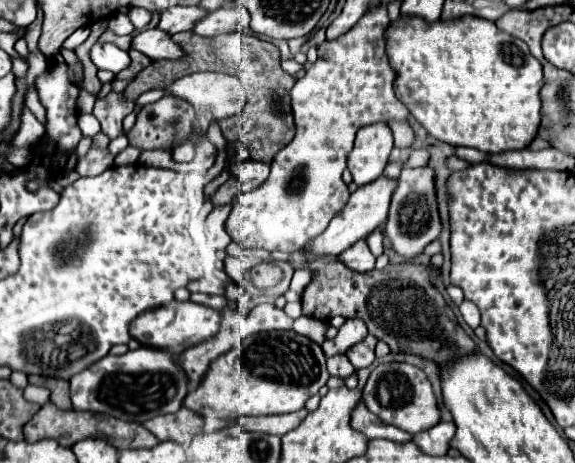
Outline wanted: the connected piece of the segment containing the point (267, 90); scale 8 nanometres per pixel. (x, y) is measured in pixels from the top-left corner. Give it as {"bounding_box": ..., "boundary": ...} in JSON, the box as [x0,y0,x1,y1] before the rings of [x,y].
{"bounding_box":[116,33,296,163],"boundary":[[[176,33],[174,41],[188,53],[188,57],[184,57],[182,60],[162,60],[162,73],[157,61],[152,61],[150,57],[142,55],[136,49],[130,49],[130,59],[132,59],[130,67],[126,67],[124,71],[120,71],[116,75],[116,79],[134,79],[136,77],[126,87],[126,97],[134,101],[144,91],[164,89],[174,79],[180,79],[182,75],[190,75],[194,71],[218,71],[218,73],[234,75],[246,87],[248,103],[236,117],[226,117],[226,119],[218,121],[222,135],[226,137],[228,143],[240,141],[242,145],[246,145],[252,159],[262,161],[262,163],[272,163],[274,155],[294,139],[290,89],[296,83],[296,77],[282,71],[278,49],[272,43],[262,41],[248,33],[226,33],[226,35],[218,35],[218,37]]]}

